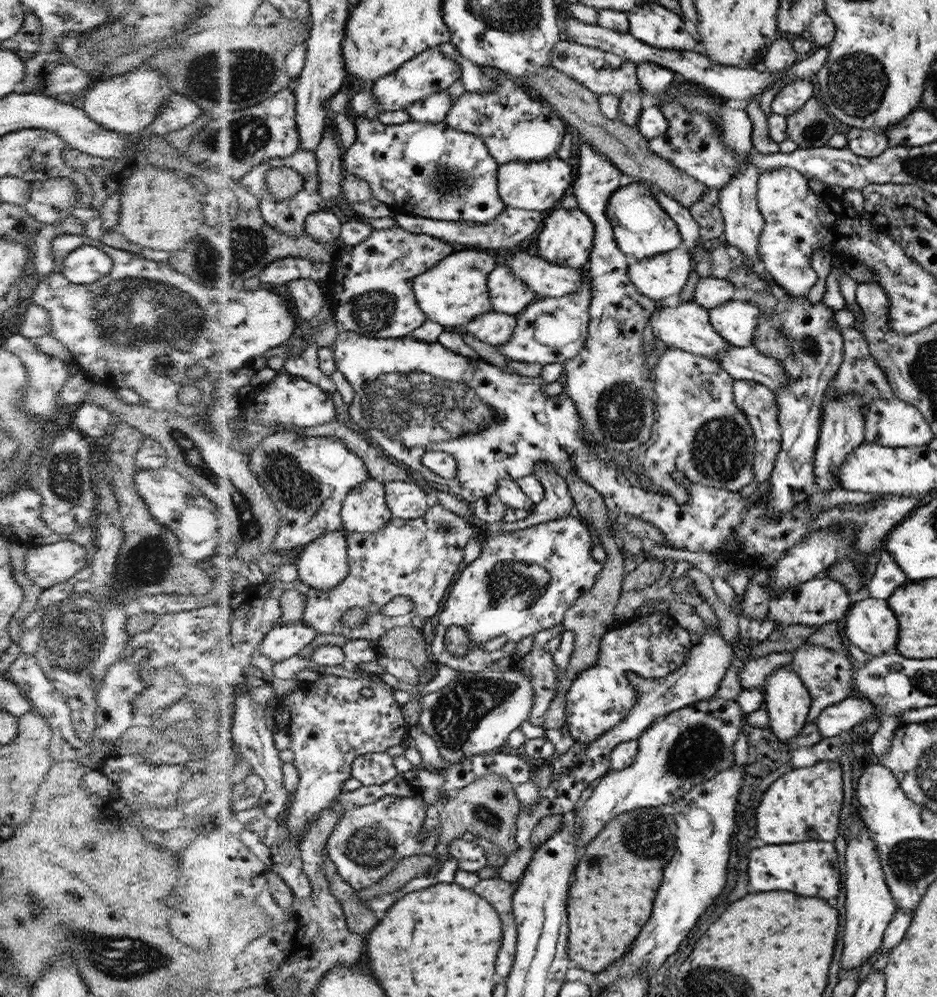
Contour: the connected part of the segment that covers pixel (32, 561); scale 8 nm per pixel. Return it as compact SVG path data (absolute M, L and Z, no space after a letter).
M69 540L27 547L26 574L42 589L64 582L84 568L87 552Z

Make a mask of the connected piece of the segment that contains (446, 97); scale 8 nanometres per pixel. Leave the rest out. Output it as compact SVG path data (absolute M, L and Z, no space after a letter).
M446 90L433 94L426 100L419 100L406 111L410 114L411 120L436 124L448 118L452 107L456 106L456 101L458 99L454 100Z

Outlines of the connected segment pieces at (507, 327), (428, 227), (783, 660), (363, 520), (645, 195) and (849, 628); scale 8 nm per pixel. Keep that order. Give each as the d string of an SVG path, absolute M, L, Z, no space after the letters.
M491 310L487 314L472 319L472 322L468 323L467 330L478 340L498 346L511 342L516 326L518 326L517 315Z
M506 208L499 216L496 216L494 220L486 224L468 222L468 220L460 222L436 220L405 214L396 214L394 218L400 227L406 228L410 232L439 237L442 240L459 245L460 248L469 247L493 251L500 249L510 250L520 246L522 240L542 226L546 214L542 212L528 212L519 208Z
M794 651L772 652L758 658L749 657L738 670L738 680L742 688L763 688L768 675L778 667L788 667Z
M374 477L356 487L343 504L343 520L349 532L384 530L395 518L387 502L386 485Z
M629 183L619 187L607 204L607 215L614 225L618 248L631 261L650 259L652 256L663 254L668 250L674 251L682 242L682 233L675 220L672 220L670 214L647 185Z
M863 596L854 599L845 617L845 630L852 645L868 656L897 652L899 618L887 600Z

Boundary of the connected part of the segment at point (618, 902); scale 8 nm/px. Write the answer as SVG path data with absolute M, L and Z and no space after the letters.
M660 807L637 808L618 815L600 831L592 848L581 852L576 866L576 882L572 884L572 900L568 900L568 916L572 916L572 964L600 973L636 940L642 926L648 922L656 898L656 890L662 882L662 870L670 862L676 848L676 824L670 814L660 812Z

